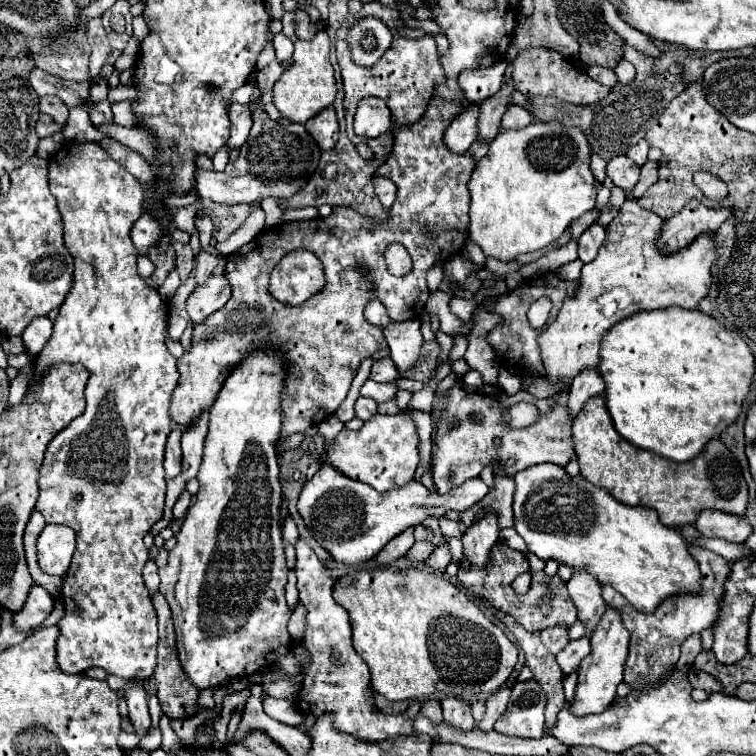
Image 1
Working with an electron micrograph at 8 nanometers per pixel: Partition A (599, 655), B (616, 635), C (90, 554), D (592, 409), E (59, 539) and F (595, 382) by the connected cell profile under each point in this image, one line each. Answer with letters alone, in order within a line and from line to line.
A B
C
D
E
F

